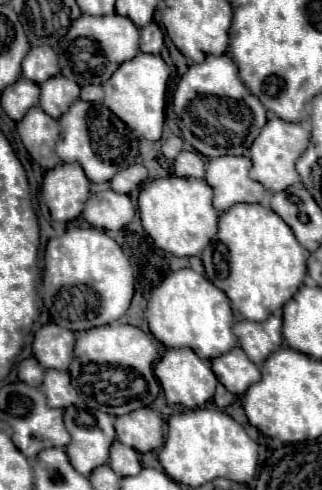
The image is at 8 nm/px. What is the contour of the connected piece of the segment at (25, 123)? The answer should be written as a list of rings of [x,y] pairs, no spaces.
[[[34,106],[18,122],[18,134],[36,164],[46,170],[60,164],[54,152],[54,144],[58,140],[58,120],[50,118],[48,114],[44,114],[44,110]]]

